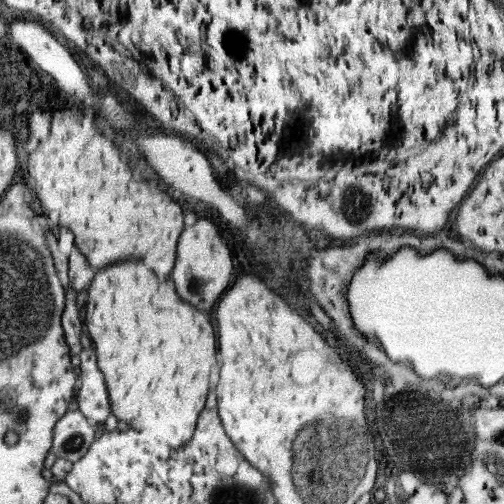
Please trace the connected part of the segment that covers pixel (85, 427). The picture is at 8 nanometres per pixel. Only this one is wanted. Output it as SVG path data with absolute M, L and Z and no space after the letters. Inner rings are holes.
M80 409L64 415L54 428L54 443L51 453L73 463L80 460L94 443L96 428L88 424Z

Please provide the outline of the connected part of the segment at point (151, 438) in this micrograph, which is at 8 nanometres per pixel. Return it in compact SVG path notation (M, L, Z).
M124 260L118 264L112 264L110 268L102 268L98 272L98 276L94 276L94 282L91 283L88 294L90 298L83 309L83 326L85 334L92 341L94 352L96 352L96 364L104 373L106 386L110 395L111 414L117 416L118 422L125 422L130 426L130 430L136 432L144 432L146 434L146 442L152 444L165 444L167 447L180 448L184 443L188 443L194 428L196 428L196 420L198 414L202 412L204 404L206 404L206 392L208 392L208 382L210 382L210 370L213 369L214 360L216 360L216 334L210 326L210 320L204 316L204 312L200 312L198 308L194 308L192 304L180 300L180 296L176 294L172 275L168 274L164 282L160 282L162 276L158 276L158 268L154 268L154 264L150 264L150 260L146 260L146 264L142 260Z

